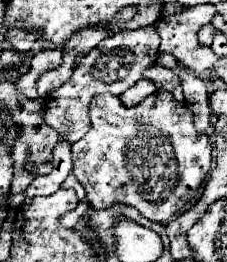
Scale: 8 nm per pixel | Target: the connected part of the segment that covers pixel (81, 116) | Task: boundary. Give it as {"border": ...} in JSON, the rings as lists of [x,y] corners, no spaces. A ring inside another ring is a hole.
{"border":[[[153,25],[109,35],[79,61],[71,79],[63,83],[57,91],[53,91],[53,95],[47,101],[45,123],[53,127],[65,141],[69,143],[79,141],[89,129],[87,107],[91,97],[99,95],[101,91],[111,91],[115,95],[121,95],[143,77],[149,65],[155,65],[157,55],[159,55],[159,35]]]}

